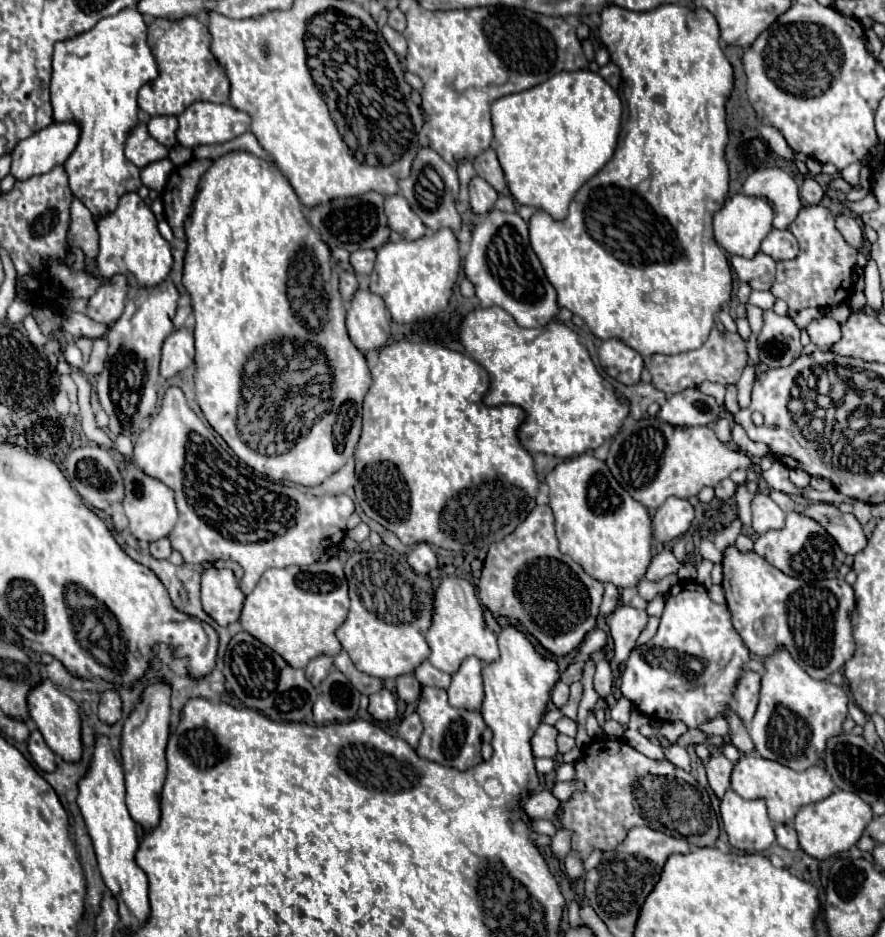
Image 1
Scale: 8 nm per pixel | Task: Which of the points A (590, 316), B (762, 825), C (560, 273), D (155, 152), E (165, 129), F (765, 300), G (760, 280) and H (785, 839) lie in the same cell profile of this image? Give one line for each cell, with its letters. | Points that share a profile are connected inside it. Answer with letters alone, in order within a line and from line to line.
A C
B
D
E
F
G
H

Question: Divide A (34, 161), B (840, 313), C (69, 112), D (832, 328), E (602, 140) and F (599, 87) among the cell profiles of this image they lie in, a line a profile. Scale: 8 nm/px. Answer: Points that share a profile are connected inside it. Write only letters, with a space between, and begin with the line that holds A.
A
B
C
D
E F

